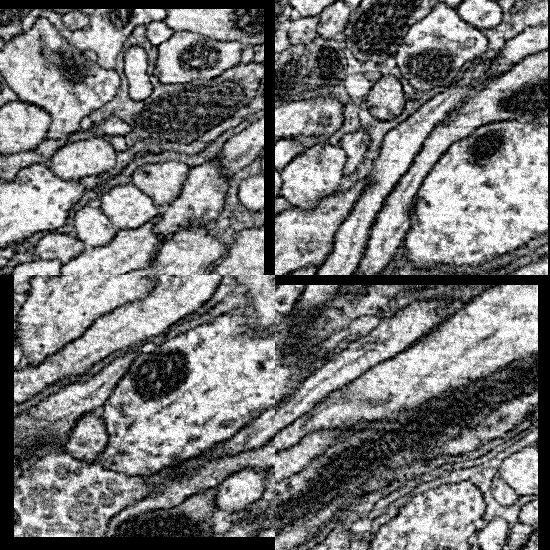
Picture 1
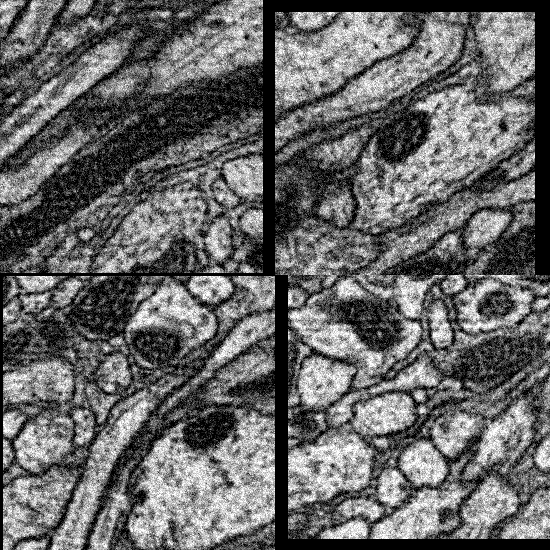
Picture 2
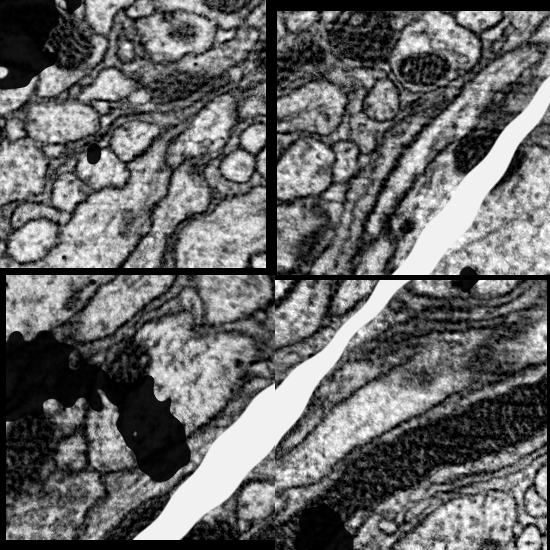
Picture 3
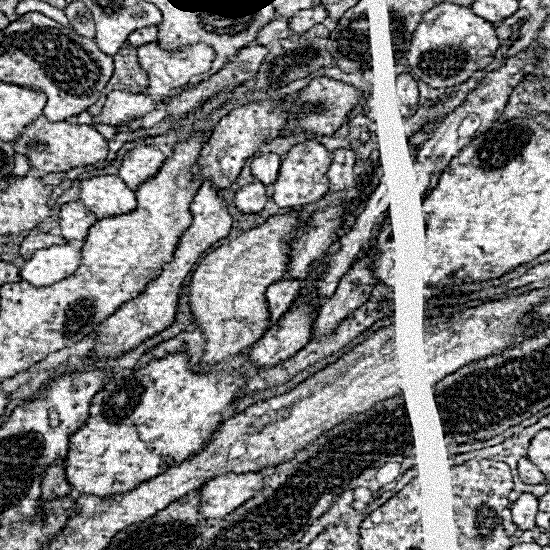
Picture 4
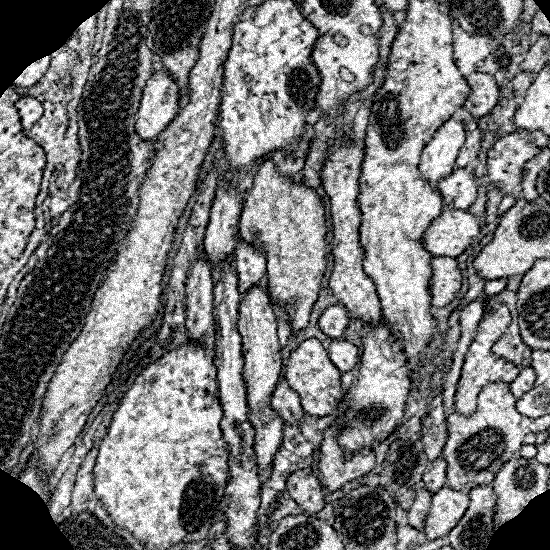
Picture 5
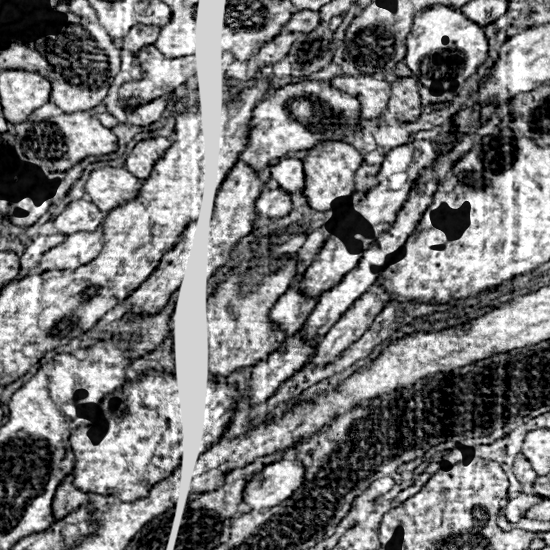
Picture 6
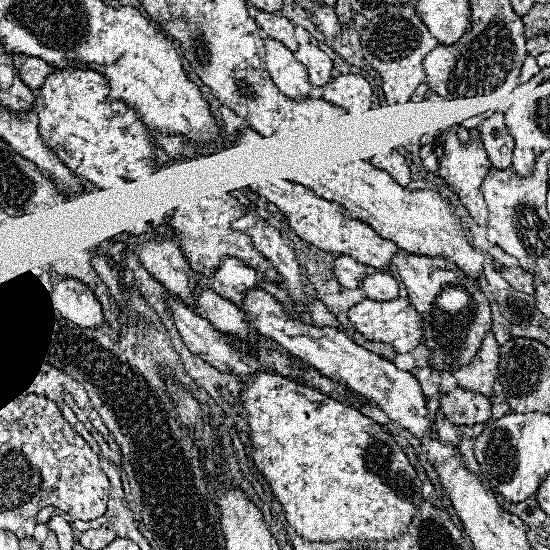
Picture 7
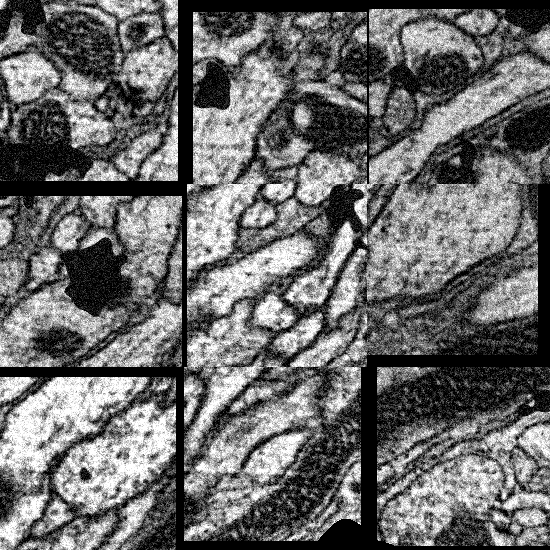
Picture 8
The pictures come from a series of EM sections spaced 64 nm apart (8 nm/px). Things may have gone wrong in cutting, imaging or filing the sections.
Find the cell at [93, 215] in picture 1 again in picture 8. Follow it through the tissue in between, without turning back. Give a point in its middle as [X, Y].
[65, 239]

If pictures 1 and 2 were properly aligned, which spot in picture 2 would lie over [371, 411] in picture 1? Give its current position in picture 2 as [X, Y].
[97, 128]

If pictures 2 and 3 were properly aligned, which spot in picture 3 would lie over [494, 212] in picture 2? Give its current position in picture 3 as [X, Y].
[264, 487]

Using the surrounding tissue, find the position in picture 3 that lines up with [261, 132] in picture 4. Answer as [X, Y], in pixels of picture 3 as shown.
[250, 107]

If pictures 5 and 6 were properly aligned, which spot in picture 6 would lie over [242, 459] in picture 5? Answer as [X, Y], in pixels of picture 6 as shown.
[437, 160]

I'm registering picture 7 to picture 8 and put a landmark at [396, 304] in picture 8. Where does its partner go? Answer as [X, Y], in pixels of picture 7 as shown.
[236, 425]

